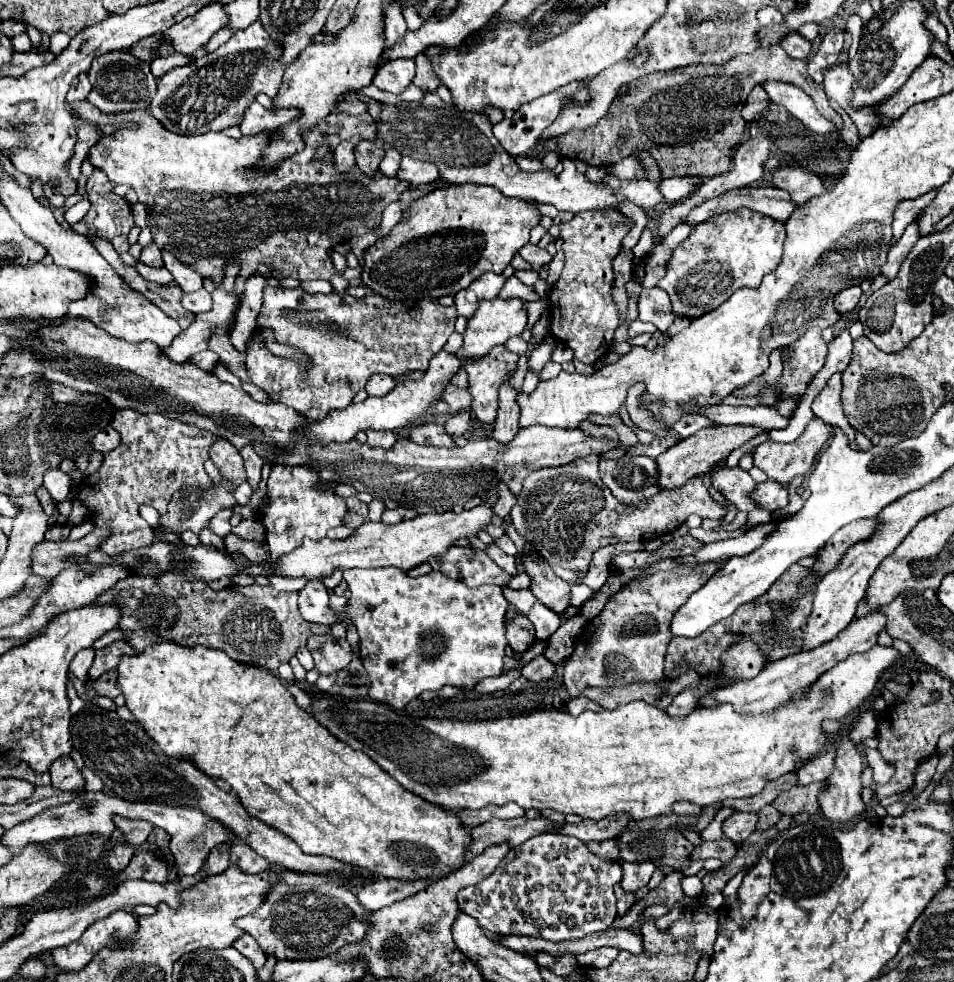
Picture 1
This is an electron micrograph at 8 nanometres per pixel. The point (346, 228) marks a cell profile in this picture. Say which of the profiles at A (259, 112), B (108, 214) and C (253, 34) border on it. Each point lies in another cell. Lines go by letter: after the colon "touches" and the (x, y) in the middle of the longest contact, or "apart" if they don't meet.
A: touches (258, 132)
B: touches (106, 173)
C: touches (170, 130)

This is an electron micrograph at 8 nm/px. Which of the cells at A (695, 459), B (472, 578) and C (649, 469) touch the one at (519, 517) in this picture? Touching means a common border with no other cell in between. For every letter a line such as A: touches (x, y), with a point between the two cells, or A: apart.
A: touches (681, 485)
B: apart
C: touches (615, 496)

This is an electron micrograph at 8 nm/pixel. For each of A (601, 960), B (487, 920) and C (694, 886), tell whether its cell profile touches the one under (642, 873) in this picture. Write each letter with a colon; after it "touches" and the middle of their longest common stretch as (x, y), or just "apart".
A: apart
B: touches (621, 873)
C: apart

